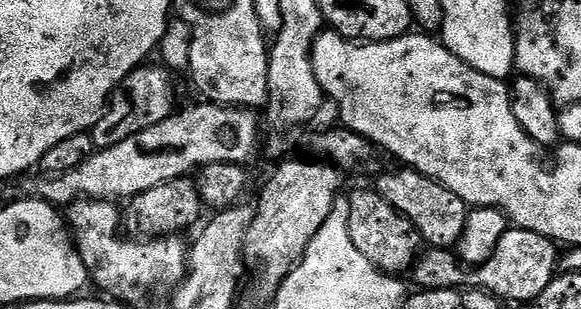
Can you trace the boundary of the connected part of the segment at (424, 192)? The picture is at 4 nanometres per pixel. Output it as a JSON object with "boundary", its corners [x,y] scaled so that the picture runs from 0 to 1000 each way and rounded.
{"boundary":[[[711,550],[685,553],[692,557],[661,560],[647,595],[647,615],[661,641],[661,654],[668,654],[695,706],[702,706],[702,718],[716,731],[716,744],[740,803],[780,806],[792,757],[799,757],[806,663],[792,641],[785,641],[778,615],[730,563]]]}

